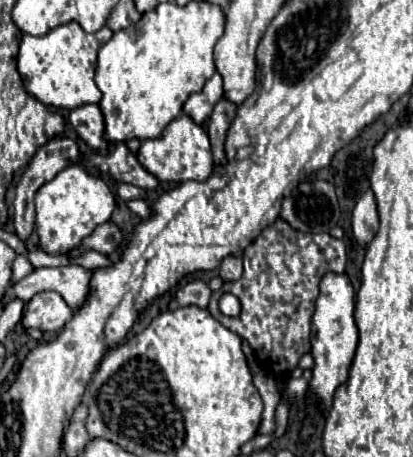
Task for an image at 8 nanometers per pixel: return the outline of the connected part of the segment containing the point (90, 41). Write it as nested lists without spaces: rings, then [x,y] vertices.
[[[75,21],[55,27],[43,37],[23,35],[17,55],[17,71],[25,83],[25,91],[43,105],[57,109],[77,109],[81,105],[99,103],[101,91],[93,79],[97,51],[111,39],[111,35],[113,31],[109,27],[103,27],[95,33],[85,33]]]

